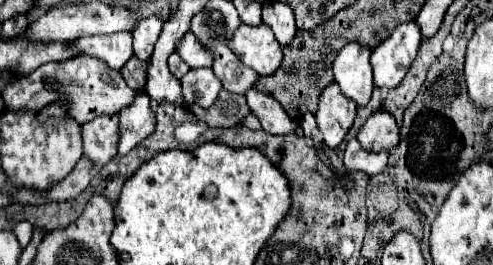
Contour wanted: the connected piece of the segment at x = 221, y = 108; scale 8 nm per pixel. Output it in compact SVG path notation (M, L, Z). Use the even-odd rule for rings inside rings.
M221 89L215 105L211 105L209 109L201 109L197 105L187 105L187 111L193 113L199 121L203 121L209 127L241 125L241 121L251 113L243 95L227 93L225 89Z

